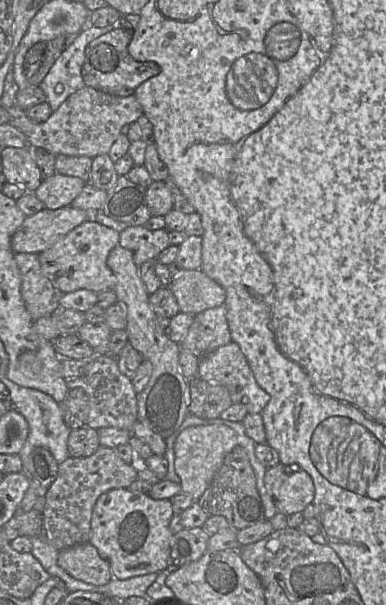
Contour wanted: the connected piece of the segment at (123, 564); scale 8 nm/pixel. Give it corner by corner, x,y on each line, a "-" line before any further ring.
129,488
103,493
93,510
89,542
109,562
113,578
128,579
160,572
170,565
173,533
170,522
174,516
172,502
156,500
148,494

